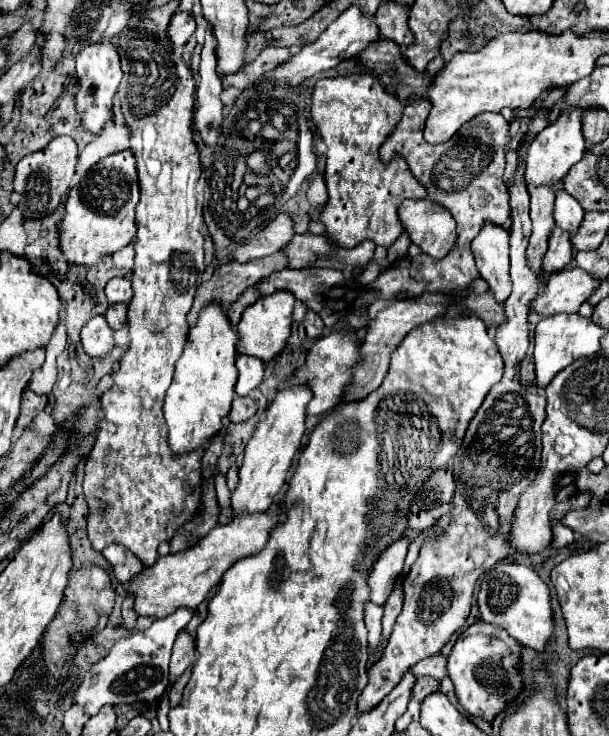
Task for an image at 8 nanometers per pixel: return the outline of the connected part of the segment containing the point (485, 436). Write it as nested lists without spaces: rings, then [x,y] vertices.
[[[535,109],[525,139],[525,155],[519,159],[513,177],[507,183],[509,205],[511,205],[511,281],[513,291],[505,301],[507,307],[507,323],[497,327],[497,347],[505,363],[503,379],[491,387],[483,405],[471,419],[463,447],[459,455],[453,459],[455,483],[457,491],[453,497],[453,523],[445,529],[443,537],[427,541],[411,571],[407,573],[405,587],[405,603],[403,611],[397,617],[393,633],[387,641],[383,657],[369,669],[369,685],[363,689],[359,697],[359,711],[369,711],[391,689],[399,683],[409,667],[417,661],[435,655],[449,641],[449,637],[463,627],[471,611],[473,589],[483,571],[493,567],[497,561],[505,559],[511,553],[511,527],[515,509],[519,503],[519,495],[525,487],[535,481],[539,469],[541,455],[541,425],[545,421],[545,405],[547,399],[543,395],[525,393],[519,381],[519,363],[529,347],[529,329],[527,329],[527,303],[535,299],[541,281],[539,275],[531,269],[527,261],[527,243],[531,235],[531,219],[529,219],[529,193],[525,187],[525,167],[527,167],[527,151],[535,135],[539,135],[549,125],[549,109]]]

